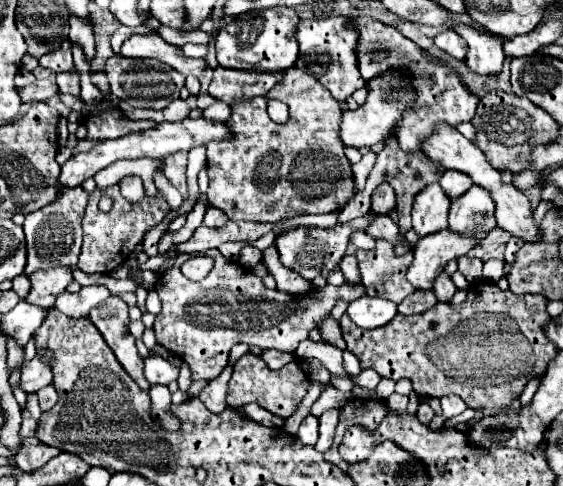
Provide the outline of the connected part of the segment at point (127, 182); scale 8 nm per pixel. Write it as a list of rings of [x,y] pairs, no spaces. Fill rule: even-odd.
[[[127,176],[119,182],[121,194],[123,198],[127,198],[129,202],[137,202],[145,198],[145,188],[143,188],[143,180],[139,176]]]

